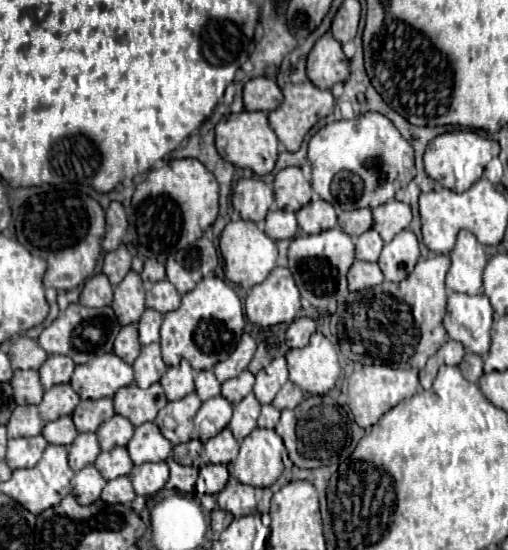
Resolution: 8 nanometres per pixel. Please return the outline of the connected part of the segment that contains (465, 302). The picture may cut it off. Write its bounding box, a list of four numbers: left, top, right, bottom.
[444,290,492,356]

